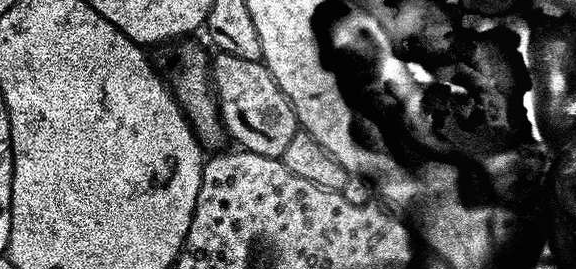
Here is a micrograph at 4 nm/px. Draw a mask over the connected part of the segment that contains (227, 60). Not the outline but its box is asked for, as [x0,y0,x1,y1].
[209,52,297,158]

